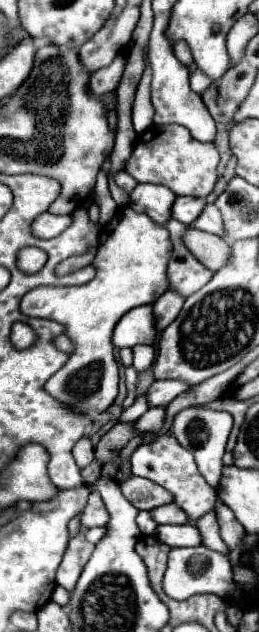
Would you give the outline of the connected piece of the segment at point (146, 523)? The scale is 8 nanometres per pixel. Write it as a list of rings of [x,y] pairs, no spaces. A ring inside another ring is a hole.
[[[138,512],[136,522],[138,522],[138,528],[140,528],[140,532],[142,532],[144,536],[154,534],[154,530],[156,530],[156,526],[158,526],[158,524],[152,520],[152,516],[150,516],[148,512]]]

